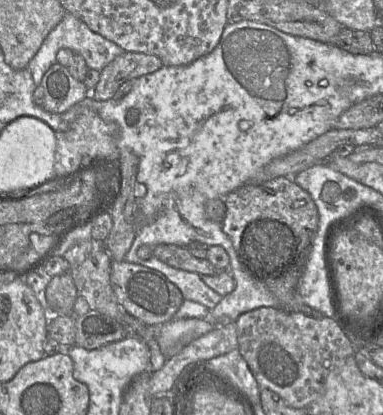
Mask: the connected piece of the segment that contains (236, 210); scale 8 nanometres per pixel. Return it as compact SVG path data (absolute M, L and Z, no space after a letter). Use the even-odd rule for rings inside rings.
M278 177L264 183L244 184L230 192L224 202L226 216L222 222L223 230L230 237L240 262L254 279L279 299L281 309L302 312L313 318L325 317L320 311L305 304L297 289L319 228L319 212L311 195L293 178Z

